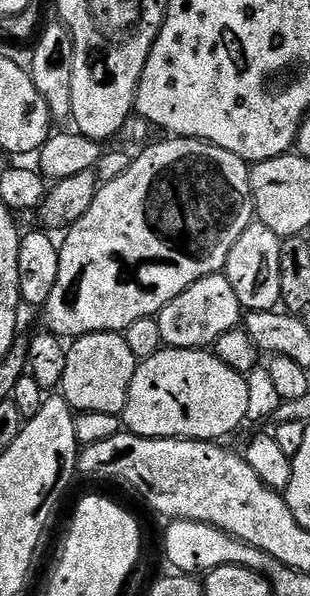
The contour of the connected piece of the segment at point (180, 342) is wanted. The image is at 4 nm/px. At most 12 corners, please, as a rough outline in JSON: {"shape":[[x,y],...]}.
{"shape":[[211,273],[158,315],[169,349],[215,346],[242,310]]}

